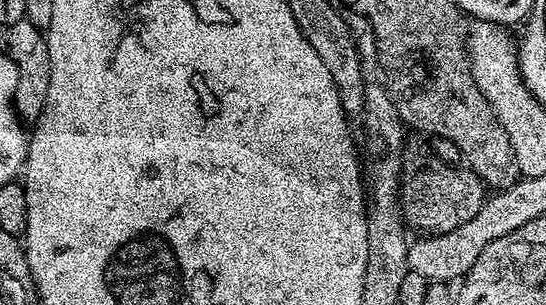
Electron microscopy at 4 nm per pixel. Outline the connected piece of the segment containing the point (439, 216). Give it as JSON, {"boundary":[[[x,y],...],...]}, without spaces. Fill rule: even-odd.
{"boundary":[[[416,155],[407,160],[408,176],[403,176],[398,187],[400,213],[409,228],[424,235],[441,235],[466,225],[482,209],[486,198],[486,185],[467,166],[451,167],[432,155]]]}

